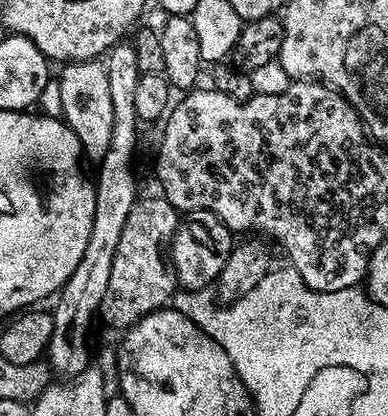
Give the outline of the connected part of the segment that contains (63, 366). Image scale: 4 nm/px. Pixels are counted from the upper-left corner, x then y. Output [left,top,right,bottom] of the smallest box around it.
[45,41,142,376]

